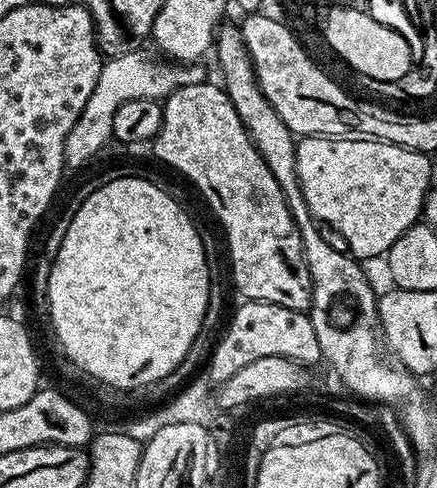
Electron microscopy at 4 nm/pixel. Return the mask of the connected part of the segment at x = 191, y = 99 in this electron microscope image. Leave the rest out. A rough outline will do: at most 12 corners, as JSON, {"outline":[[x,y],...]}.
{"outline":[[218,82],[162,100],[155,155],[227,234],[242,298],[310,312],[299,226]]}

